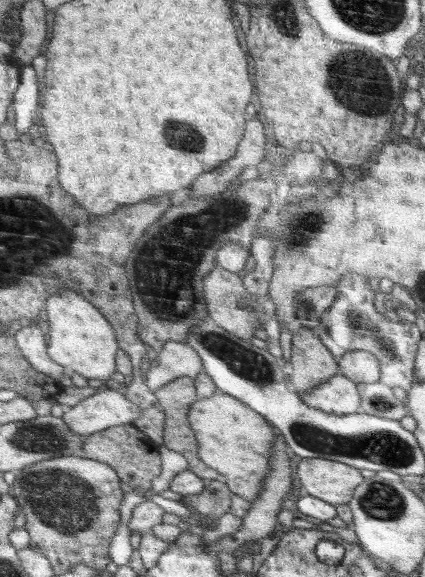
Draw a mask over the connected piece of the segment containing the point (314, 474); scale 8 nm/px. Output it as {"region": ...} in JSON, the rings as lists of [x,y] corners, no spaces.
{"region":[[[322,457],[297,460],[294,469],[303,493],[333,505],[349,504],[354,489],[363,481],[359,469]]]}

